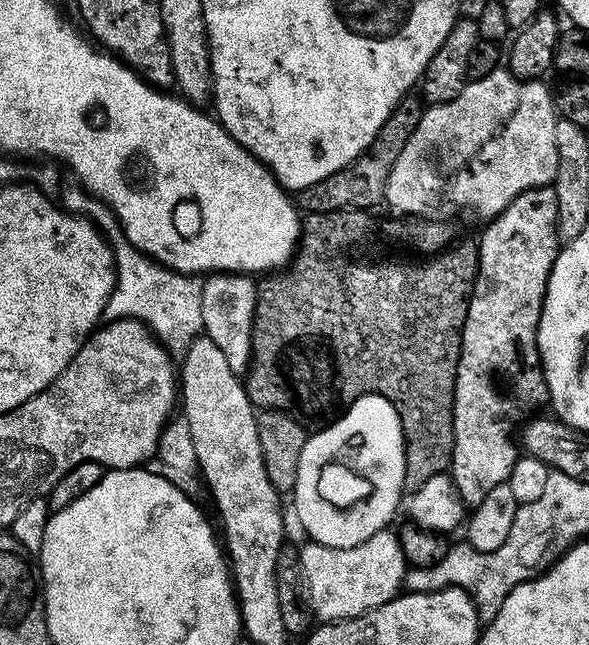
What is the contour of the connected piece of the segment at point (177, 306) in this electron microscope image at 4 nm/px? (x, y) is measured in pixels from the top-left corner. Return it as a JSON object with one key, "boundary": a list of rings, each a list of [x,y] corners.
{"boundary":[[[68,178],[63,181],[58,200],[65,212],[75,212],[91,220],[112,246],[116,262],[116,282],[115,289],[104,307],[103,317],[110,322],[124,319],[141,320],[152,329],[153,335],[173,357],[183,357],[195,337],[203,333],[203,281],[193,275],[167,268],[144,252],[138,251],[129,240],[123,238],[120,219],[106,204],[85,191],[75,179]]]}

